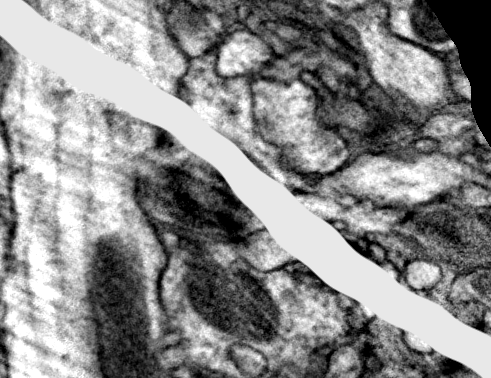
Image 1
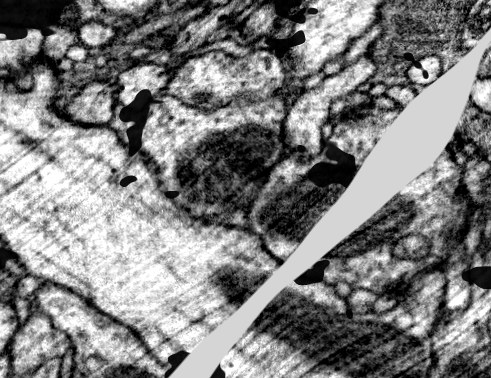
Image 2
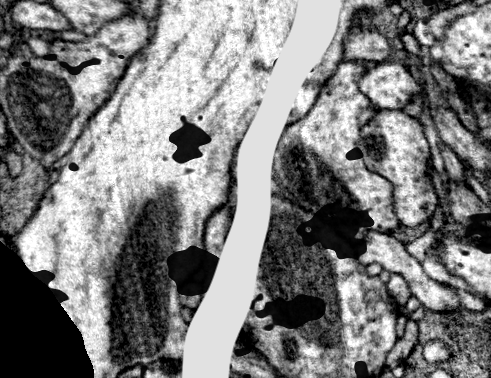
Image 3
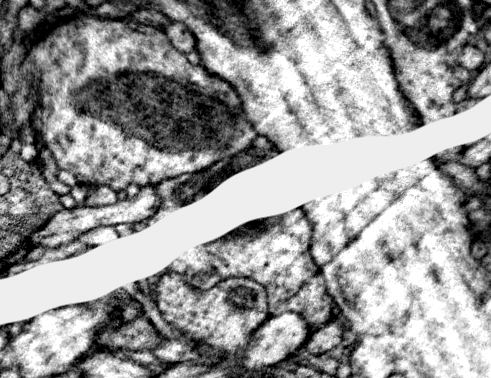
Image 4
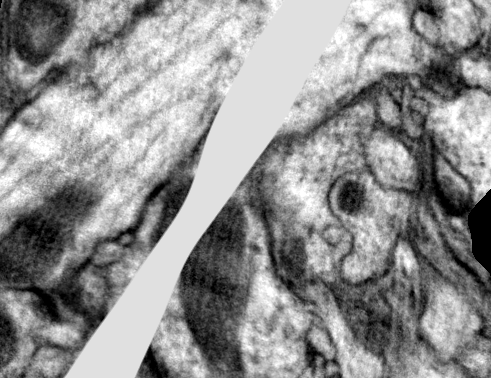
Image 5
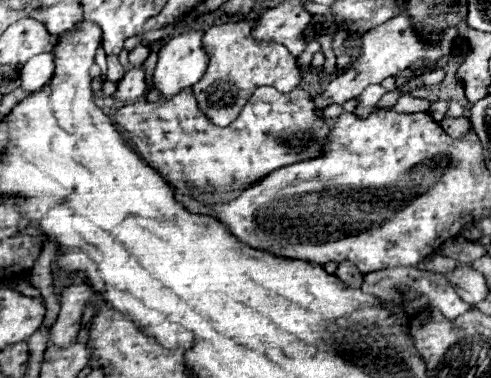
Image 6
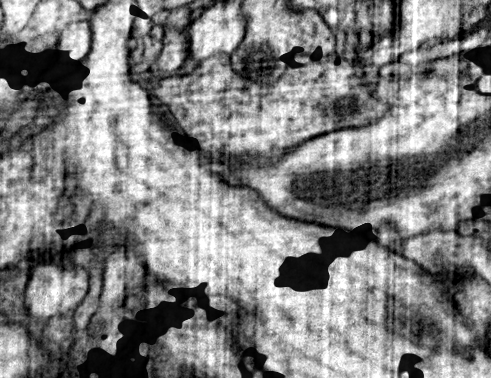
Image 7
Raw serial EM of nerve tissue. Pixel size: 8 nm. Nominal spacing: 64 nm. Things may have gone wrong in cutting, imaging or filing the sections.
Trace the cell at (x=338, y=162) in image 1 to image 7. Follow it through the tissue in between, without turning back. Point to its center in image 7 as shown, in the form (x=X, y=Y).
(x=277, y=30)

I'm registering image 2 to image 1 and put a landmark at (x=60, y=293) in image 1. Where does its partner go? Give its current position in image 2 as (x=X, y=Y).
(x=238, y=351)

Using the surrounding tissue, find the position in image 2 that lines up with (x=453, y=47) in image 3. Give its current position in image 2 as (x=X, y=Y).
(x=120, y=13)

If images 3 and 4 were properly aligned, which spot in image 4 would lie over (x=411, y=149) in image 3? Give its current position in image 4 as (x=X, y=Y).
(x=220, y=325)

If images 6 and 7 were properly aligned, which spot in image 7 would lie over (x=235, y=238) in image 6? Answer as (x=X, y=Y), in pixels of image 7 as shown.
(x=276, y=208)

